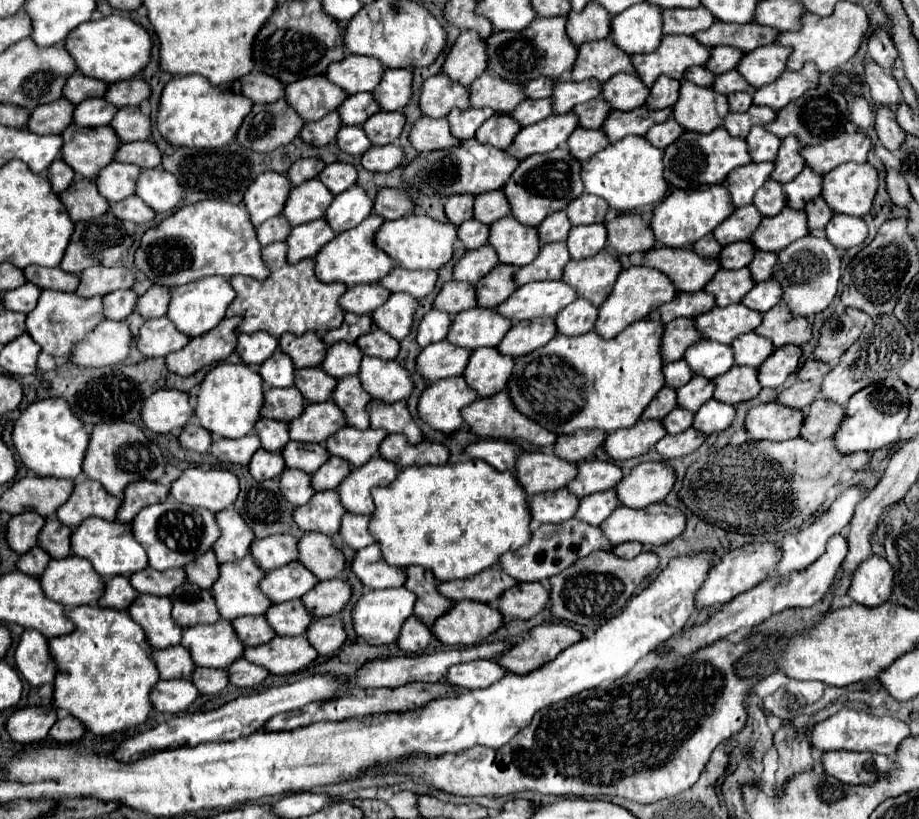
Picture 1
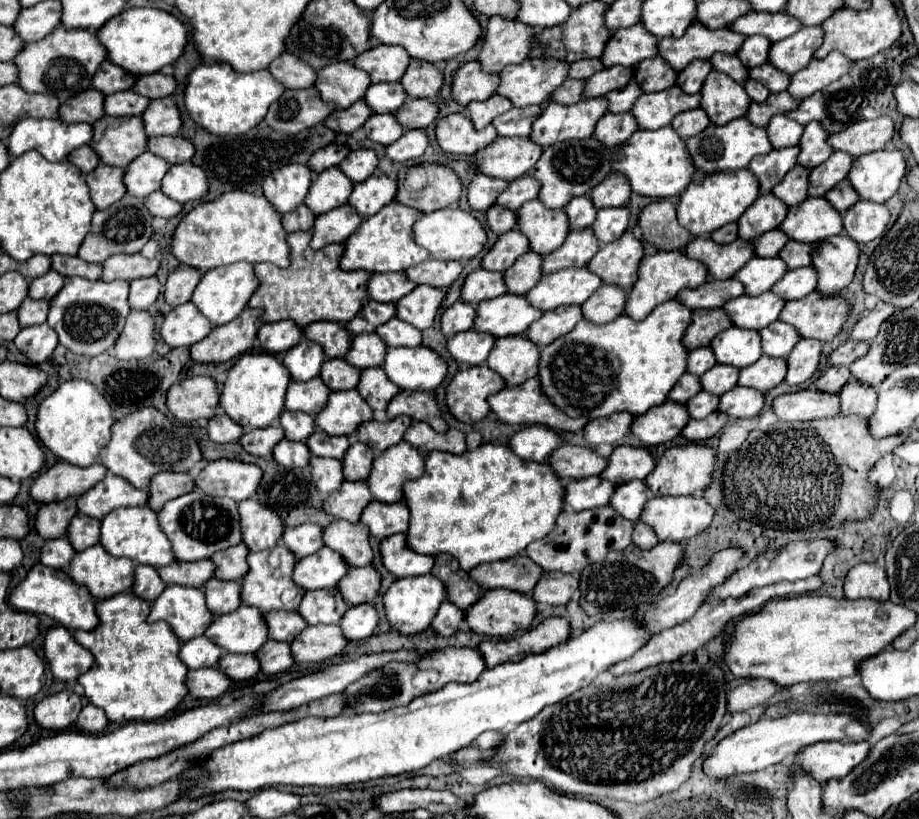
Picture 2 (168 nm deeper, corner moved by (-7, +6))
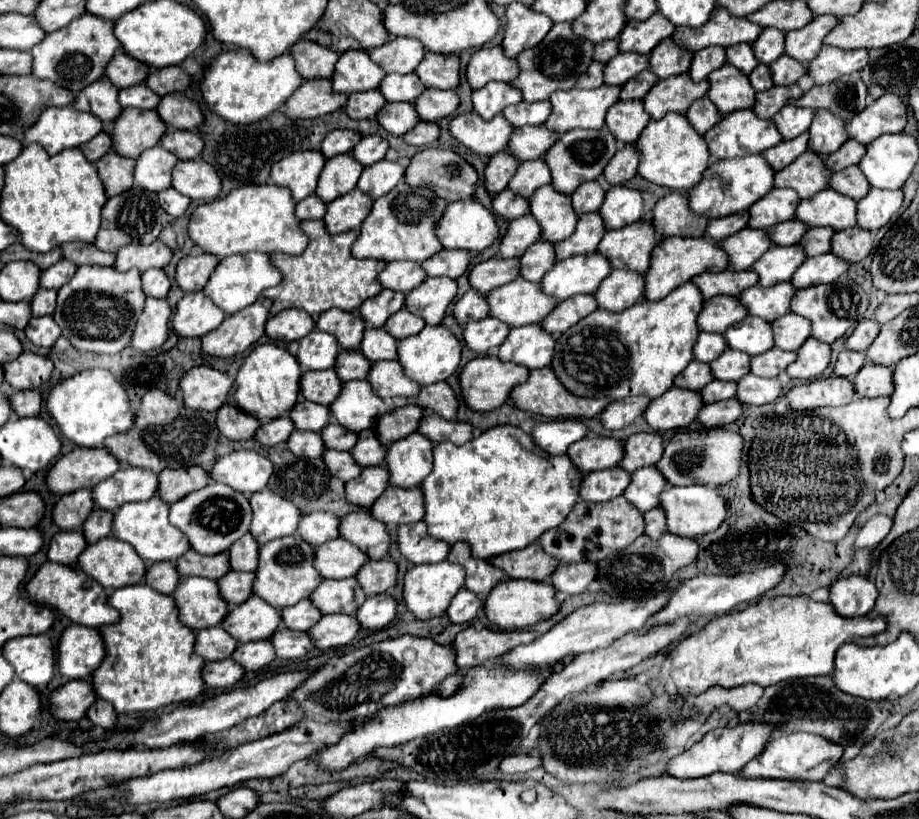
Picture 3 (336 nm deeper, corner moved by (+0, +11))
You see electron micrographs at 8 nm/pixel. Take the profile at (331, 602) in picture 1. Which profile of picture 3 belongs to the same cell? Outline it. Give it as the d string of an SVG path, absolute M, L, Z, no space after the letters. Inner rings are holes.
M370 560L368 564L362 566L362 570L358 572L358 582L364 588L364 592L368 596L374 594L382 594L388 588L392 588L396 584L396 576L398 576L398 566L392 560Z

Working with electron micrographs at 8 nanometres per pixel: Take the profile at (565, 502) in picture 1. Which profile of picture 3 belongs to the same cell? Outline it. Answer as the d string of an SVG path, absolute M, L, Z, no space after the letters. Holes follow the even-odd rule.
M608 468L584 474L580 496L592 502L606 502L622 496L626 486L630 484L630 472L622 468Z

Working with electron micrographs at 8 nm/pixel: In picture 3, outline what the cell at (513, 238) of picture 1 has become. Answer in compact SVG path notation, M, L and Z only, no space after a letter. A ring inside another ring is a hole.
M552 184L538 188L530 198L530 214L542 226L542 238L556 244L568 238L578 222L570 196L554 190Z

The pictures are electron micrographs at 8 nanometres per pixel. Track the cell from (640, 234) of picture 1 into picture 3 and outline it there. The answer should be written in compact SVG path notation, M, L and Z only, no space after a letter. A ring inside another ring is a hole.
M680 192L660 198L654 206L654 228L658 234L698 238L704 236L706 226L708 218L694 214L694 210L688 206L688 196Z

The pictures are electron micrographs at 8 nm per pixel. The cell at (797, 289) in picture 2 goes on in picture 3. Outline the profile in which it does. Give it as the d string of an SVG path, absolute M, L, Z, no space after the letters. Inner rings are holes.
M822 254L822 256L814 256L808 258L792 276L792 284L796 288L806 288L806 286L816 286L822 282L834 282L836 278L840 278L842 274L846 274L850 270L852 262L846 262L842 258L838 258L836 254Z

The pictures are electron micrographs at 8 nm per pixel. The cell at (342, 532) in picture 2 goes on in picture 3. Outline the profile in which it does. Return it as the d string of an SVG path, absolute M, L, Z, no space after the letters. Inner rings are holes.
M352 512L342 518L342 538L364 550L372 560L382 560L390 548L390 534L384 522L372 518L370 512Z

